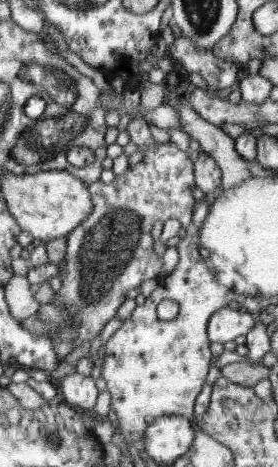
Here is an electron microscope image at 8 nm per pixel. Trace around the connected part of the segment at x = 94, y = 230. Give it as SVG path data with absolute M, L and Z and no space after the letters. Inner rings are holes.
M133 116L126 130L129 132L131 142L136 143L138 151L146 152L145 157L136 166L129 168L110 183L104 183L100 179L90 184L90 194L93 198L94 212L83 221L79 228L67 236L67 250L64 260L59 263L62 287L57 292L57 298L51 303L43 304L37 314L42 320L55 322L59 327L69 324L76 329L77 338L75 345L81 346L85 342L90 345L95 337L105 327L108 321L113 319L119 305L125 301L125 293L129 289L140 287L147 279L153 279L161 271L161 259L153 253L153 237L151 229L159 221L164 223L167 219L177 219L181 224L189 223L193 219L195 205L198 203L193 197L193 189L196 186L194 180L194 164L187 152L177 148L177 145L159 143L145 125L141 116ZM58 304L67 304L71 308L59 310Z

